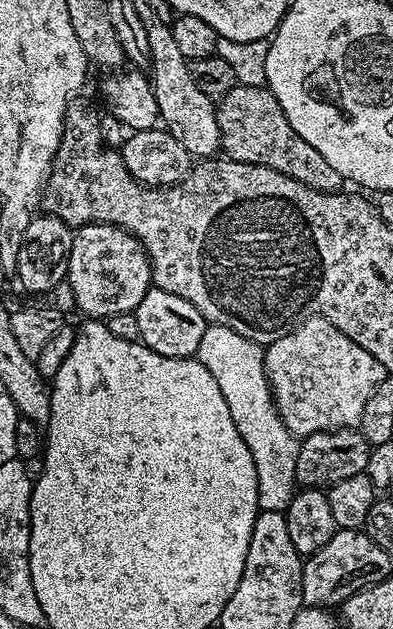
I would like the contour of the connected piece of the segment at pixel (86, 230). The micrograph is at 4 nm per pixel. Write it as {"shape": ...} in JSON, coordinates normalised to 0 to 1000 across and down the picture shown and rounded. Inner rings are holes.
{"shape":[[[201,358],[186,372],[163,445],[183,456],[196,496],[219,507],[338,498],[387,456],[382,413],[356,380],[293,358]]]}

